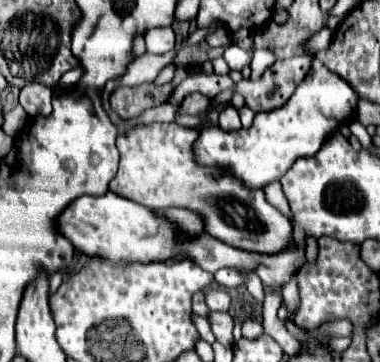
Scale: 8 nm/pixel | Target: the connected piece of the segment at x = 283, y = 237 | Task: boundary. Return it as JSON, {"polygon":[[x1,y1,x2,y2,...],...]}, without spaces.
{"polygon":[[138,123,136,127,116,137,116,147,120,151,120,169,116,177,110,181,108,189,120,197,126,197,130,201,136,201,156,211,164,211,170,207,188,209,202,217,206,233,210,233,212,237,232,247,240,247,244,251,272,253,272,251,282,251,284,247,290,247,290,241,292,241,290,221,266,201,264,189,250,189,228,171,222,171,216,167,202,167,196,163,194,141,198,137,200,137,198,129,184,127,178,123,146,123,146,125]]}

